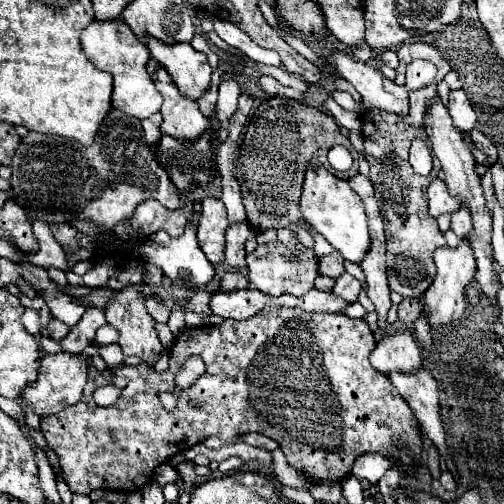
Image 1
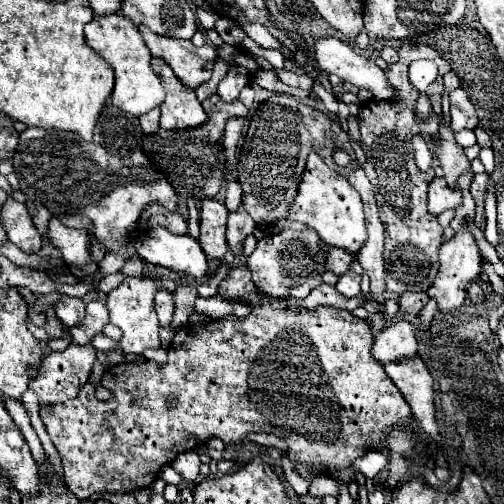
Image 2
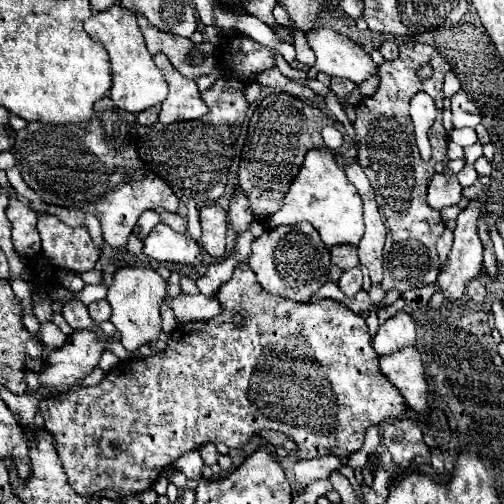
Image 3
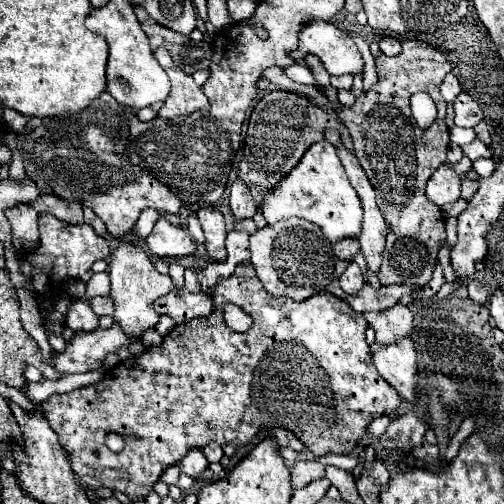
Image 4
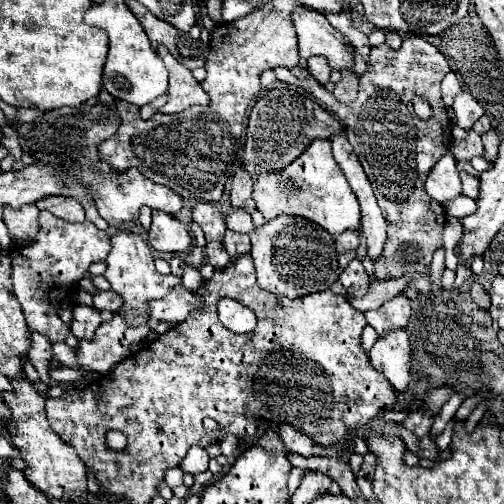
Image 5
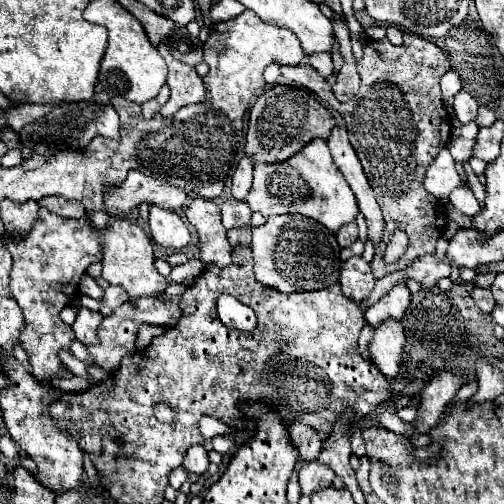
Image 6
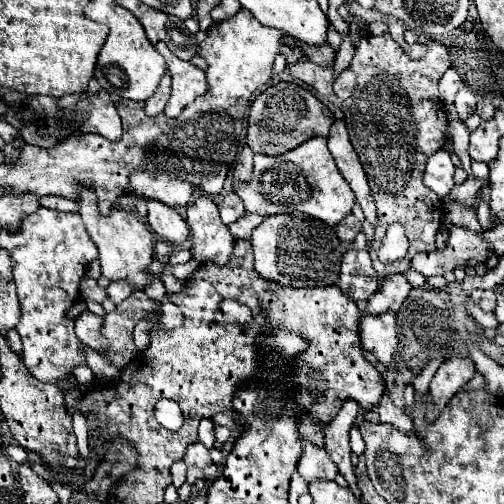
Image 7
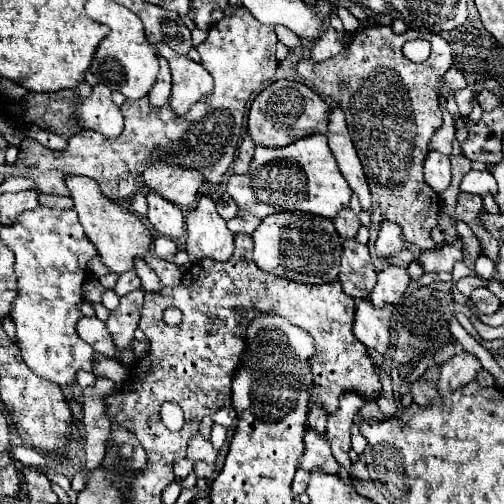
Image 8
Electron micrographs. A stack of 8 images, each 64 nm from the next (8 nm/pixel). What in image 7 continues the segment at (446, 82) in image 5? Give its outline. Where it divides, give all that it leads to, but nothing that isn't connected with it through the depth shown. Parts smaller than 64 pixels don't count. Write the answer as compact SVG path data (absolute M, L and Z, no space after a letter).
M448 70L442 78L440 78L440 98L444 104L452 104L454 96L458 90L464 88L464 82L460 80L460 76L456 74L456 70Z

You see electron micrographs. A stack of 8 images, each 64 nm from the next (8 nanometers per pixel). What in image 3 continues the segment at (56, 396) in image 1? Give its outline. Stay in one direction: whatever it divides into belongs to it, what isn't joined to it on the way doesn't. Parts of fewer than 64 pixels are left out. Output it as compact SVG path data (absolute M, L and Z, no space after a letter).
M76 330L62 348L54 350L44 361L42 372L38 373L39 383L42 386L50 386L50 388L56 388L58 392L62 392L66 386L70 386L76 380L88 376L94 370L94 366L98 366L104 350L106 350L106 344L94 332Z

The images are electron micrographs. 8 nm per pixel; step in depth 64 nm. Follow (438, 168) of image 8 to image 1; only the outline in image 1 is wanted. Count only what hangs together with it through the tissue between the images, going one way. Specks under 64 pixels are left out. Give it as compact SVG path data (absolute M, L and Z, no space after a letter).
M436 178L432 180L432 184L428 186L428 208L430 208L430 216L440 216L440 214L452 214L454 210L460 208L460 200L456 200L454 196L448 194L448 188L444 184L444 180Z

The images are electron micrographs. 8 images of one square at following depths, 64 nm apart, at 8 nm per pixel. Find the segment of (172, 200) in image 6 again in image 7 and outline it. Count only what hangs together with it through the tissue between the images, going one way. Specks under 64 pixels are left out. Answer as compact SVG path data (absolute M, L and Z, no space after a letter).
M134 172L130 174L130 186L134 194L156 198L174 208L188 206L194 196L194 186L190 182L168 174L152 176L150 172Z

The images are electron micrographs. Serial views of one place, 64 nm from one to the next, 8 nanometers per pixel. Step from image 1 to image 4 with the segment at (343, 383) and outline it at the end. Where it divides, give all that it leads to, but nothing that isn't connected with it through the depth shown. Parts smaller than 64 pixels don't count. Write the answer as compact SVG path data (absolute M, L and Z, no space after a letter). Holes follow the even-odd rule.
M242 262L240 266L236 266L236 272L224 280L218 280L216 288L212 290L212 302L214 302L214 310L212 310L212 316L202 316L202 318L196 318L196 320L190 320L186 324L180 324L176 326L168 336L164 336L162 344L160 346L152 346L148 350L144 350L142 354L134 356L134 360L130 362L118 362L114 368L110 368L104 378L98 382L98 384L92 384L92 386L84 386L84 388L78 388L78 390L72 390L68 394L54 394L50 396L48 400L42 402L42 410L44 410L44 416L46 420L50 422L50 428L60 436L60 444L66 448L66 452L70 454L72 458L72 470L80 476L80 484L86 488L110 488L110 490L118 490L118 492L124 492L130 500L138 502L138 500L144 500L152 490L154 490L154 484L160 480L162 472L170 466L174 466L178 460L182 460L182 456L194 448L194 446L206 446L206 444L236 444L236 446L242 446L246 442L250 442L258 432L260 428L264 426L282 426L290 432L294 432L300 440L304 440L304 444L308 446L310 452L314 452L316 456L324 456L328 452L334 452L334 454L348 454L352 452L364 438L364 432L368 428L368 424L376 418L376 416L382 416L382 414L394 414L400 406L400 396L398 392L376 372L376 368L372 366L372 360L370 360L370 346L366 344L364 340L364 332L368 328L368 322L362 314L354 312L344 300L340 300L338 296L332 296L330 292L322 292L322 294L316 294L316 296L310 296L308 300L302 300L302 302L294 302L294 300L288 300L288 298L280 298L280 296L272 296L268 294L260 280L256 278L256 272L254 268L250 266L250 262ZM224 302L238 302L242 310L246 310L248 314L252 314L254 318L254 324L248 332L244 334L238 334L238 332L232 332L228 326L224 326L224 320L222 320L222 306ZM108 432L118 432L124 436L126 440L126 446L120 454L114 454L106 448L104 444L104 438Z

